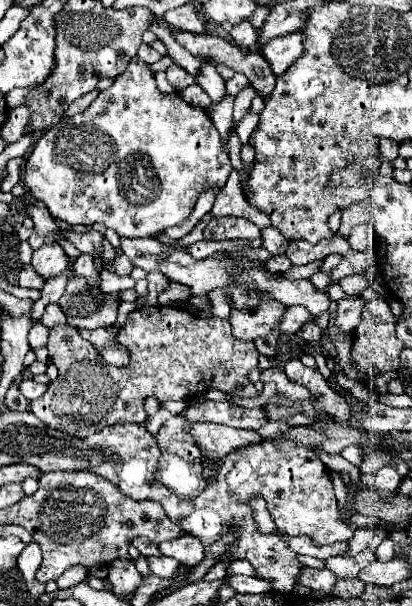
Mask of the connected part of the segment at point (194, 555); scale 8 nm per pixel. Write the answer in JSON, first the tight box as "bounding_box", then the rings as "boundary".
{"bounding_box":[159,534,205,566],"boundary":[[[191,534],[179,536],[169,542],[161,542],[159,550],[161,550],[161,554],[167,554],[167,556],[179,560],[179,564],[183,564],[183,566],[195,566],[205,556],[205,546]]]}

